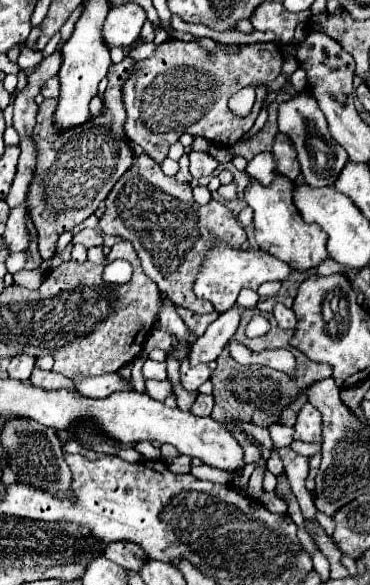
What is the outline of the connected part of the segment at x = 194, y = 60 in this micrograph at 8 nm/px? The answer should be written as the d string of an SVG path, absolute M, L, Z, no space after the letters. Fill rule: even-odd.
M169 39L157 47L153 57L139 61L133 75L125 81L123 103L127 109L127 139L143 147L143 151L157 163L167 157L169 145L185 131L207 137L223 147L233 145L253 127L267 95L267 83L281 73L281 65L283 55L275 43L243 45L237 55L213 51L213 57L209 57L209 51L193 41ZM247 85L255 87L257 99L247 117L237 117L227 103Z

